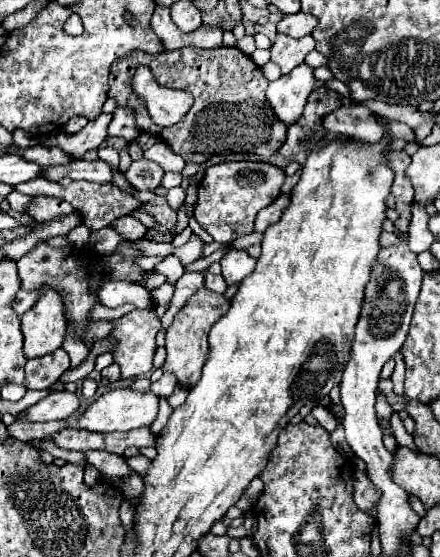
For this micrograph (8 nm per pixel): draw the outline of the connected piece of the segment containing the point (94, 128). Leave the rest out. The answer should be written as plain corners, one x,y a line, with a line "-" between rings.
100,113
94,121
88,121
88,125
82,131
78,131
74,135
54,131
54,135
46,135
42,139
42,143
62,147
70,157
82,159
86,151
98,149
100,143
108,137
110,121
112,121
112,113

